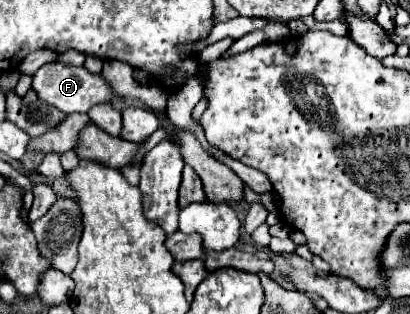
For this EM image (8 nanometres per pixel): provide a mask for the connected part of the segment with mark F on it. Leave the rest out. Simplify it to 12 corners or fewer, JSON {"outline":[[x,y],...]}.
{"outline":[[60,61],[40,67],[32,89],[68,113],[114,103],[102,75]]}

